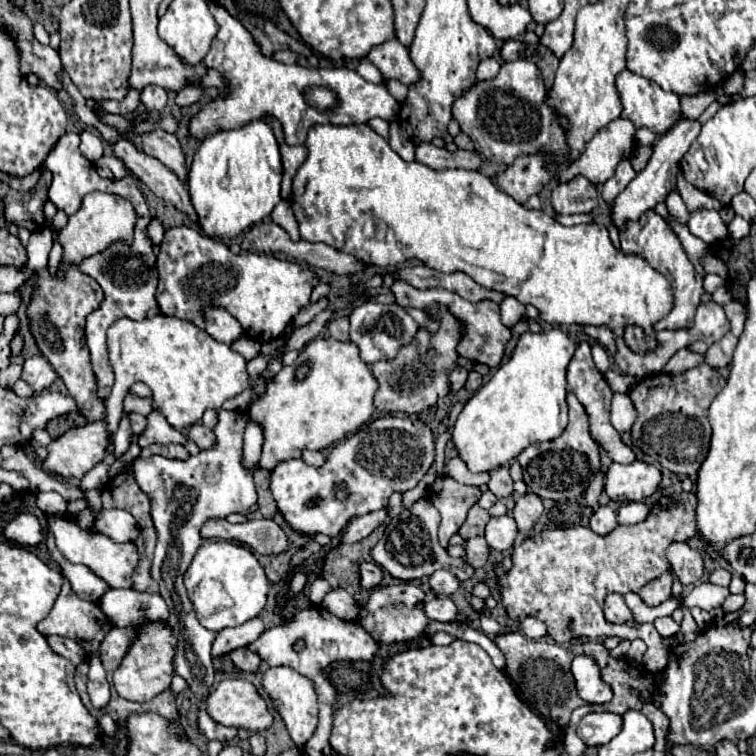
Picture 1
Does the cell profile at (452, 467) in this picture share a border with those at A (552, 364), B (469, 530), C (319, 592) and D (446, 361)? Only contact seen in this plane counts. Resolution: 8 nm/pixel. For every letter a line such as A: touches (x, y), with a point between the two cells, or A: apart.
A: touches (470, 469)
B: apart
C: apart
D: apart

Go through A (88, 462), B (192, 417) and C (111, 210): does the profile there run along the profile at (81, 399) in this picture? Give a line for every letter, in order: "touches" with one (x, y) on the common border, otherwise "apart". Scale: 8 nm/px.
A: touches (95, 420)
B: touches (105, 409)
C: touches (71, 262)

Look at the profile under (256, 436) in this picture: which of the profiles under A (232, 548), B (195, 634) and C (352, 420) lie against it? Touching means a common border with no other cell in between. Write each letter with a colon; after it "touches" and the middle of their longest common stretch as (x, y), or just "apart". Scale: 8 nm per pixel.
A: apart
B: touches (242, 449)
C: touches (263, 436)

